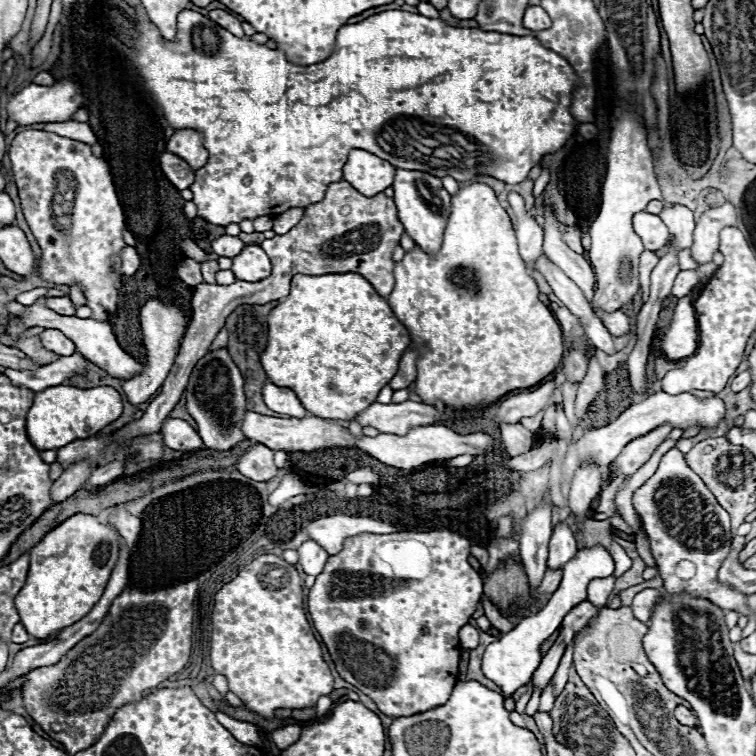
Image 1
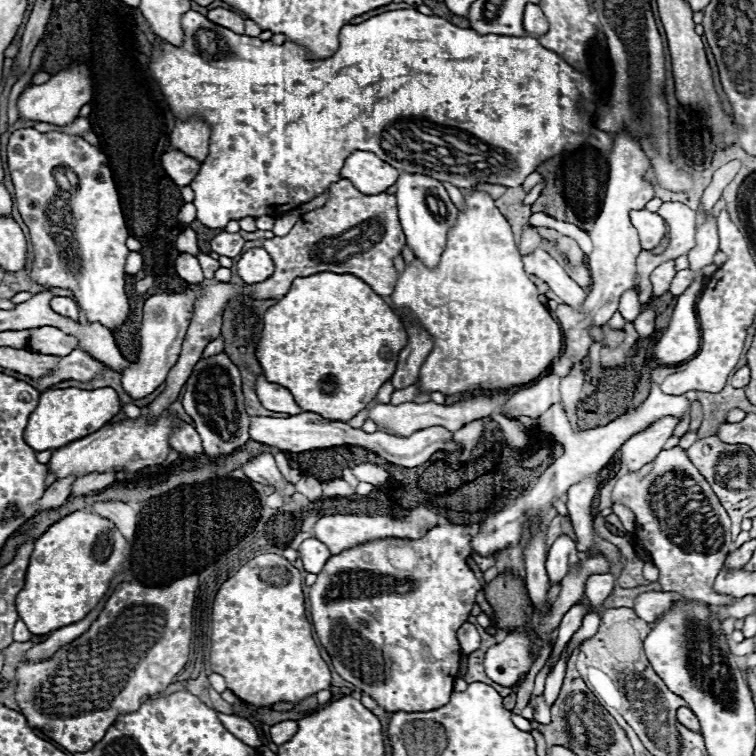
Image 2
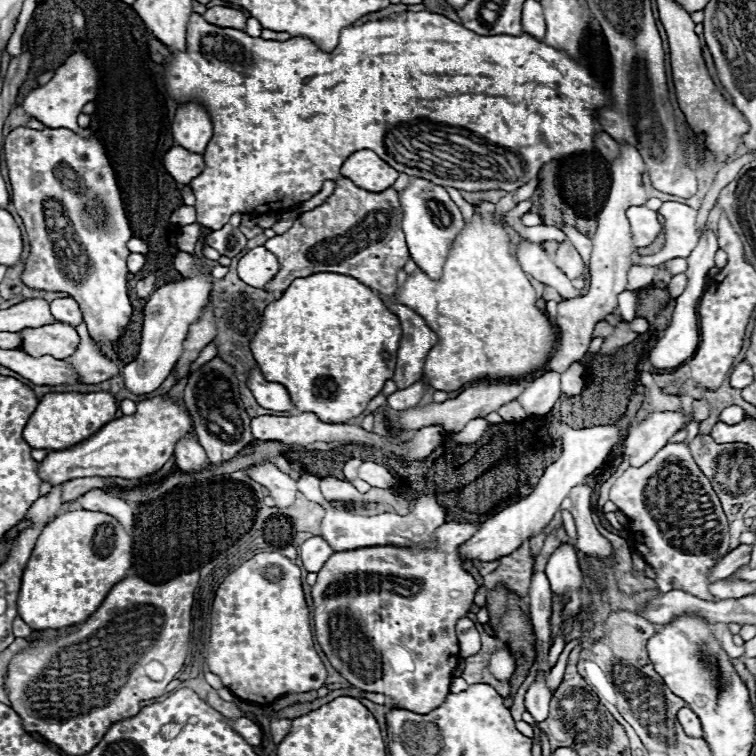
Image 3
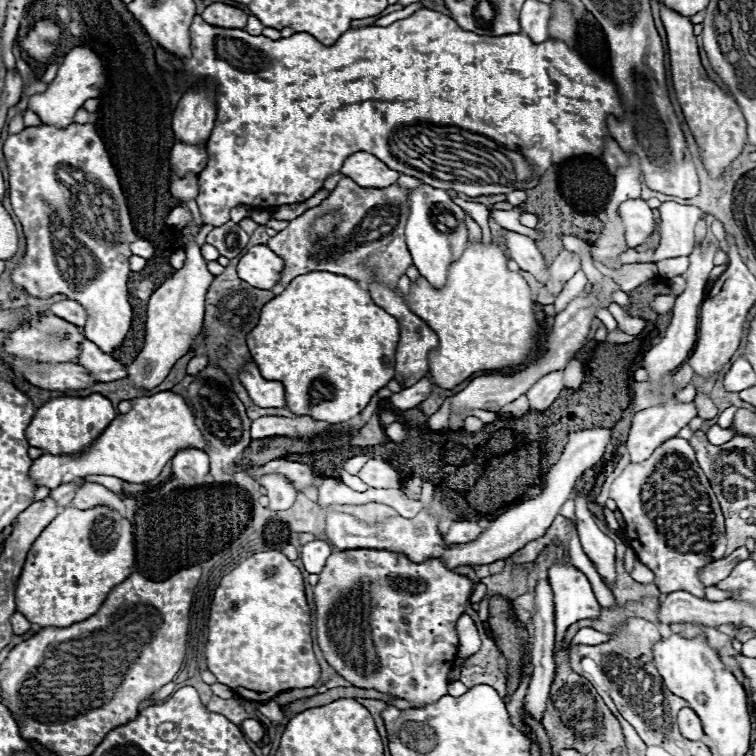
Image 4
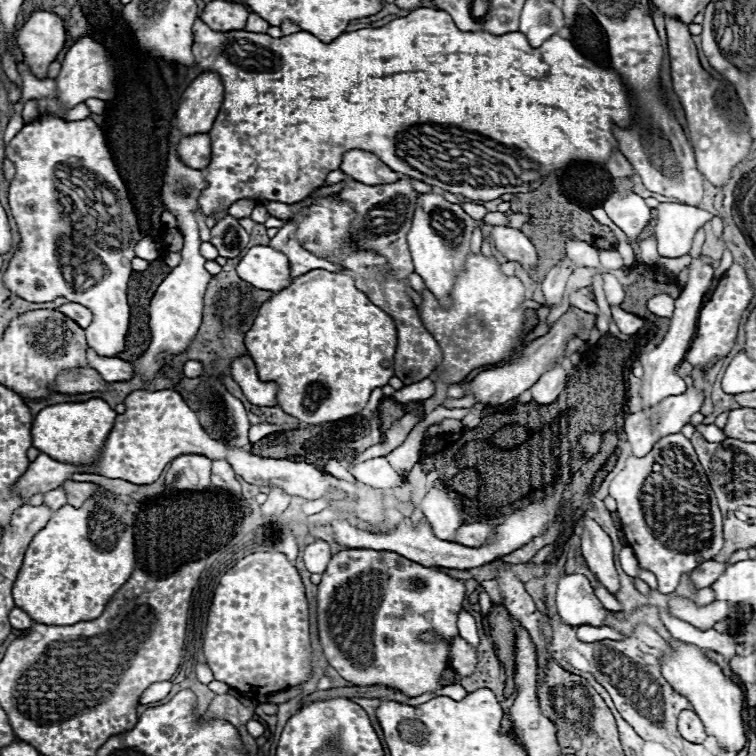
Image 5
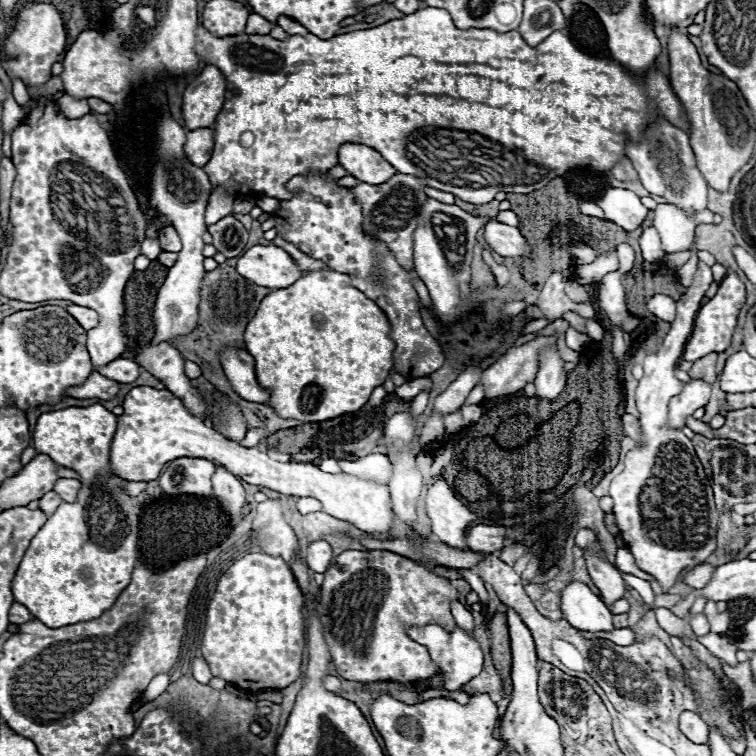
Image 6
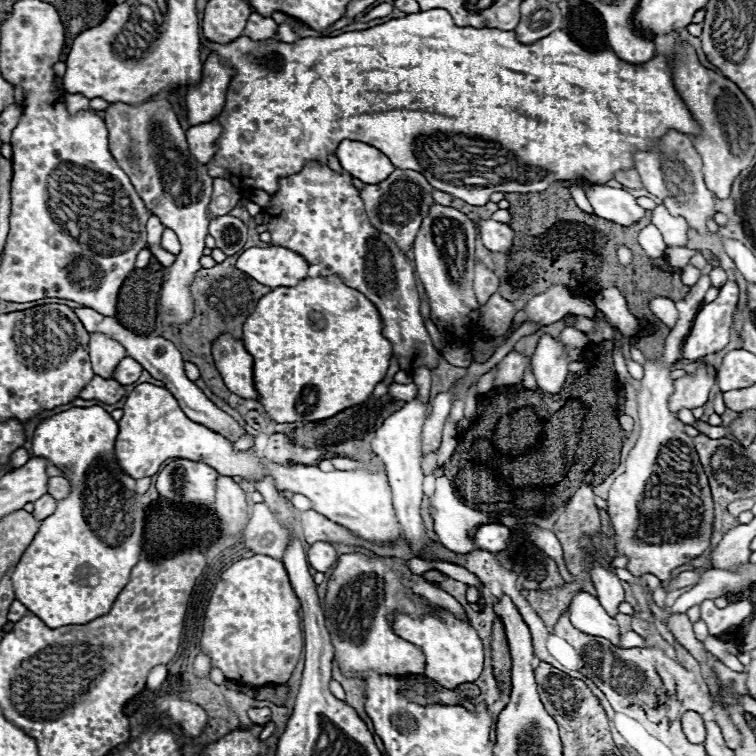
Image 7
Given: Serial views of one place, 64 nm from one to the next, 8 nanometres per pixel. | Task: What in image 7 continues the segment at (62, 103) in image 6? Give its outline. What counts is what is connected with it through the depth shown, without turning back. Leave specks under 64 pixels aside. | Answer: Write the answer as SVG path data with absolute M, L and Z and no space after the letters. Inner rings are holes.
M64 94L64 104L70 114L76 114L80 110L88 110L88 98L82 94Z

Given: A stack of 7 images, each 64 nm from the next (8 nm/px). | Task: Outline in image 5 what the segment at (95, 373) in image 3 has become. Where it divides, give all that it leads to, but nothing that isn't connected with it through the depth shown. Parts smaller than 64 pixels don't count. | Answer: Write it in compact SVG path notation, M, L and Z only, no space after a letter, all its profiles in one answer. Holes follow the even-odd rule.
M86 348L88 366L94 368L106 382L124 382L132 378L132 364L120 358L100 358L92 348Z

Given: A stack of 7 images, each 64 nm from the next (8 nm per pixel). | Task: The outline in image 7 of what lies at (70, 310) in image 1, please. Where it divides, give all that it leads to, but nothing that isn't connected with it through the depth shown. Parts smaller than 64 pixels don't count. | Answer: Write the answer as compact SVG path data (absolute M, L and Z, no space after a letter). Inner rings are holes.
M74 308L74 312L76 312L76 316L80 318L80 322L84 324L84 328L86 328L88 332L100 332L100 330L102 330L102 332L106 332L106 334L112 334L112 336L126 348L128 356L136 358L136 362L140 362L140 364L144 366L144 370L148 370L156 380L162 380L162 382L166 384L166 388L174 394L174 398L180 402L180 408L186 412L188 418L192 418L194 422L200 422L200 424L204 424L204 426L208 426L210 430L214 430L214 432L218 432L218 434L224 434L224 436L226 436L228 440L232 440L232 442L246 434L246 430L240 428L238 422L236 422L232 416L228 416L226 412L222 412L220 408L216 408L216 406L204 396L204 392L202 392L192 380L186 378L186 374L184 374L184 360L182 360L180 352L176 350L176 346L174 346L170 340L160 338L160 336L158 336L158 338L154 338L154 336L138 336L138 334L126 330L126 328L124 328L122 324L118 324L114 318L106 318L106 316L98 314L98 312L92 310L92 308Z

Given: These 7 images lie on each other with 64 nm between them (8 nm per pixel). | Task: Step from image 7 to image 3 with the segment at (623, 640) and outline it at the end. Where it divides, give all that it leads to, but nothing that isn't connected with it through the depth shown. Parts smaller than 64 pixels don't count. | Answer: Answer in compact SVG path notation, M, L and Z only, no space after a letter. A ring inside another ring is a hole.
M572 640L572 642L568 642L566 646L564 646L564 650L562 650L562 654L560 654L560 660L558 660L558 668L552 668L550 670L550 674L548 674L548 688L550 688L550 692L554 694L556 692L556 686L560 686L560 682L562 682L562 676L564 676L564 666L566 666L566 658L568 658L568 654L570 654L570 650L576 646L576 644L580 644L582 640Z

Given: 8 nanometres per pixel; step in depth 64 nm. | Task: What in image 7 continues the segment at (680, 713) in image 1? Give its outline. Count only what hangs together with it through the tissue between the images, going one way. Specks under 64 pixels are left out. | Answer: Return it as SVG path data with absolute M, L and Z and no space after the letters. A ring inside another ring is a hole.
M686 712L682 716L682 730L686 734L686 738L694 744L704 744L706 738L706 728L704 728L704 720L700 714L696 712Z

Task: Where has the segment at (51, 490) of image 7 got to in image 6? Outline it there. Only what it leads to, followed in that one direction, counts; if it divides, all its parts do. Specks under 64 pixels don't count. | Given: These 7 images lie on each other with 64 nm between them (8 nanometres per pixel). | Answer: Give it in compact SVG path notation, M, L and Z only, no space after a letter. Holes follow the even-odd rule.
M60 478L54 484L54 492L58 492L60 498L66 502L76 502L80 488L82 488L82 484L78 480L72 480L72 478Z

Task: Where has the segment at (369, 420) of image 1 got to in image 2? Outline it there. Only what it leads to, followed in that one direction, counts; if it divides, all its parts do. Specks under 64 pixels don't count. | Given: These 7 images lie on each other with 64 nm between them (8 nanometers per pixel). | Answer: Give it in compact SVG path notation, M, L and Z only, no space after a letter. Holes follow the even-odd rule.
M516 388L504 390L504 392L494 392L494 394L470 394L464 396L460 402L456 404L434 404L434 402L424 402L424 404L416 404L416 402L404 402L400 406L392 406L392 404L376 404L374 408L370 408L368 418L374 420L378 426L398 434L398 436L408 436L416 430L422 430L424 426L444 426L450 432L460 430L464 424L478 420L478 418L488 418L492 412L496 412L512 394L516 392Z

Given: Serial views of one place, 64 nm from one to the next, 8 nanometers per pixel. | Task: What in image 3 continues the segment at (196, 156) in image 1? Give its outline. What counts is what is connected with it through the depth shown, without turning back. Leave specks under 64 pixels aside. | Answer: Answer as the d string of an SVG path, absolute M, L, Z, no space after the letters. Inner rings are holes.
M184 104L176 110L172 122L174 142L194 154L204 154L208 140L212 138L212 122L206 110L198 104Z

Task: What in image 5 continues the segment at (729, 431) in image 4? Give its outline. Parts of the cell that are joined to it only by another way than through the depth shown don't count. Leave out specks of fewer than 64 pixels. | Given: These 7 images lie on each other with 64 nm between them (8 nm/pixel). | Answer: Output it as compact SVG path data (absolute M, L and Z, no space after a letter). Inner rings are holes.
M700 424L700 426L696 426L696 430L700 430L702 436L704 436L708 442L714 442L714 444L720 444L720 442L726 440L726 434L724 434L718 426L714 426L714 424L710 424L710 426Z

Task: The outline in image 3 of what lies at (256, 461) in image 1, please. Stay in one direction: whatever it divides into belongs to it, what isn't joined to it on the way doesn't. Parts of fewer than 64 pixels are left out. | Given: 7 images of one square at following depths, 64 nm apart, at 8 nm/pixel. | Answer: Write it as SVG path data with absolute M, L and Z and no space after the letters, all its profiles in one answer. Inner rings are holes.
M264 460L262 464L254 464L248 470L248 476L258 484L270 490L270 496L276 500L278 508L288 508L296 498L296 482L280 472L272 460Z

